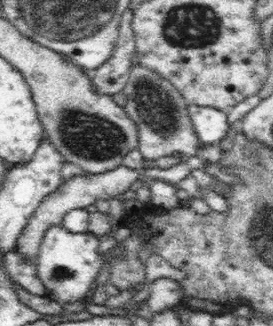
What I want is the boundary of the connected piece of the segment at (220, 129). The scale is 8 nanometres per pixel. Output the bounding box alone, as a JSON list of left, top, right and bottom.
[187,105,230,144]

